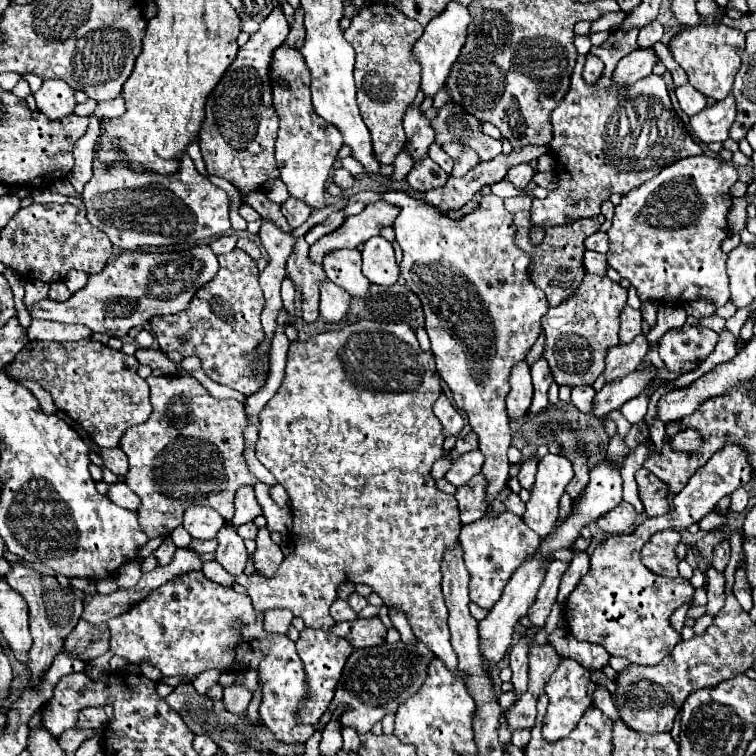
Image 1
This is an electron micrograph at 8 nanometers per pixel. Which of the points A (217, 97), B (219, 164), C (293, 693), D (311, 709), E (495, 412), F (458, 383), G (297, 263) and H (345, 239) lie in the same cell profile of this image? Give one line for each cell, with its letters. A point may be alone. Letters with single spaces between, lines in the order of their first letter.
A B
C
D
E F
G
H

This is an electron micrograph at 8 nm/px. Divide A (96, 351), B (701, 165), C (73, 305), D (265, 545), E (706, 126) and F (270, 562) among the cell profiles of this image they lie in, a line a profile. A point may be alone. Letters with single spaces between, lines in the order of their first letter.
A
B
C
D F
E

